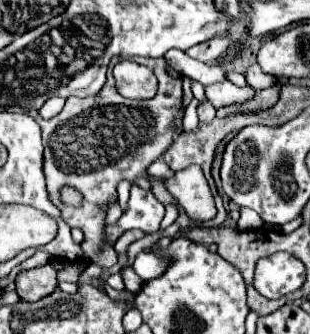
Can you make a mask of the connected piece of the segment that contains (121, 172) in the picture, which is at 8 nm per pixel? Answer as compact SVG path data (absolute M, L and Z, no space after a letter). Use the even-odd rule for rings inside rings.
M114 58L110 62L108 68L108 82L104 86L104 92L100 92L100 96L92 96L92 98L68 98L64 110L50 118L50 120L42 120L38 110L30 109L25 110L30 114L42 128L42 140L46 146L46 188L48 188L48 196L52 200L52 204L60 210L62 220L70 226L70 228L80 228L84 232L84 240L82 240L82 252L86 256L88 262L98 264L104 270L110 270L116 262L118 262L118 254L114 250L112 244L106 242L106 208L110 208L112 204L116 204L118 200L118 192L116 186L122 180L128 180L130 184L136 184L136 178L148 178L152 180L152 176L148 174L148 166L150 162L158 160L170 146L176 134L176 126L178 122L182 122L184 118L184 110L182 110L182 78L178 72L170 70L168 64L164 62L164 58L134 58L138 64L150 66L150 70L154 70L156 78L158 78L158 92L154 98L150 100L130 100L124 98L122 94L116 92L116 80L112 76L112 68L120 62L120 58ZM62 184L72 184L76 186L82 194L84 194L84 202L80 208L70 208L64 206L60 202L60 186Z

